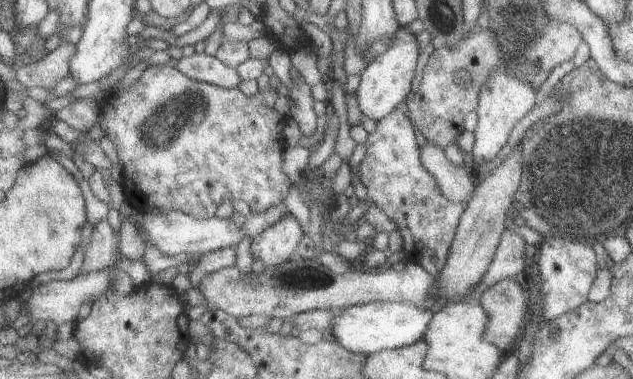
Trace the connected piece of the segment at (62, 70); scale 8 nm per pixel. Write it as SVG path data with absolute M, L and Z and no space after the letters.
M66 42L45 58L32 62L17 71L17 79L25 89L42 86L52 91L70 75L70 63L78 51L78 43Z

